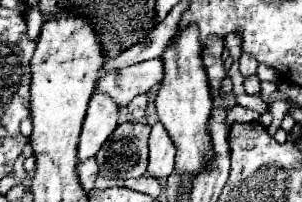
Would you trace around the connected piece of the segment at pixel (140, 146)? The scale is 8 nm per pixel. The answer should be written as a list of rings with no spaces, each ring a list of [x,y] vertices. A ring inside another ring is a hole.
[[[122,122],[96,154],[100,174],[112,178],[140,178],[148,166],[150,126],[140,122]]]

